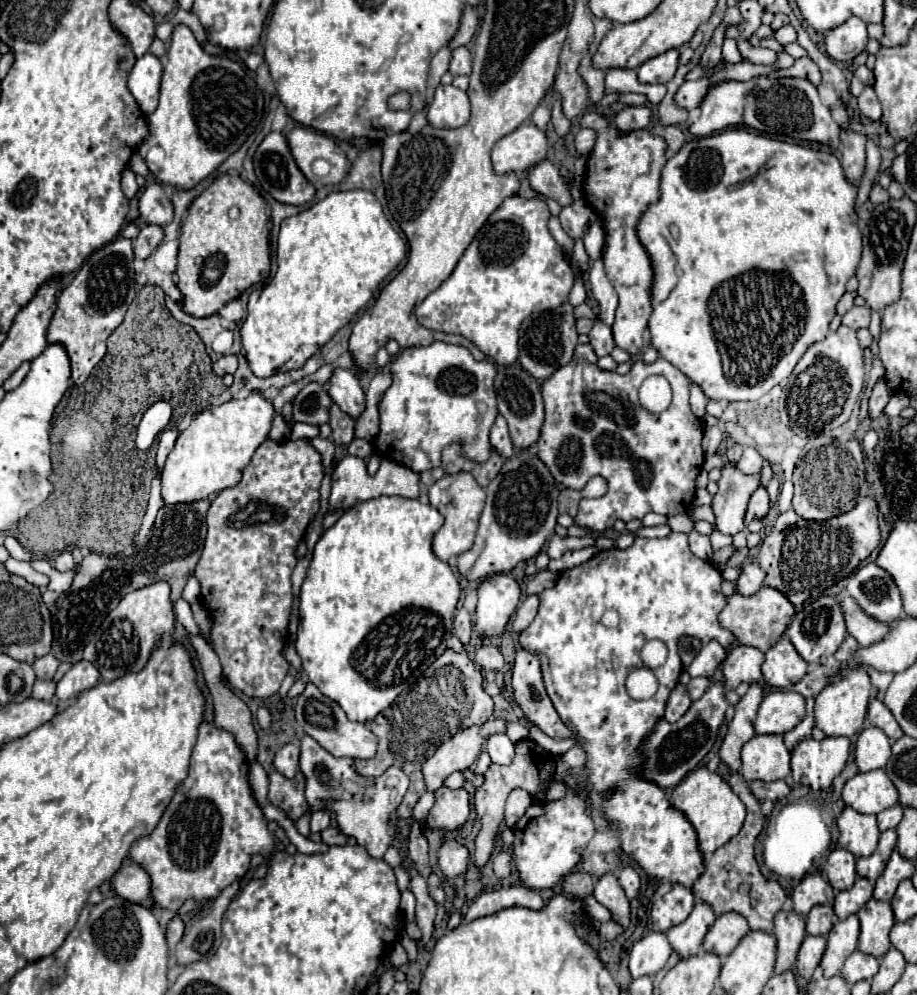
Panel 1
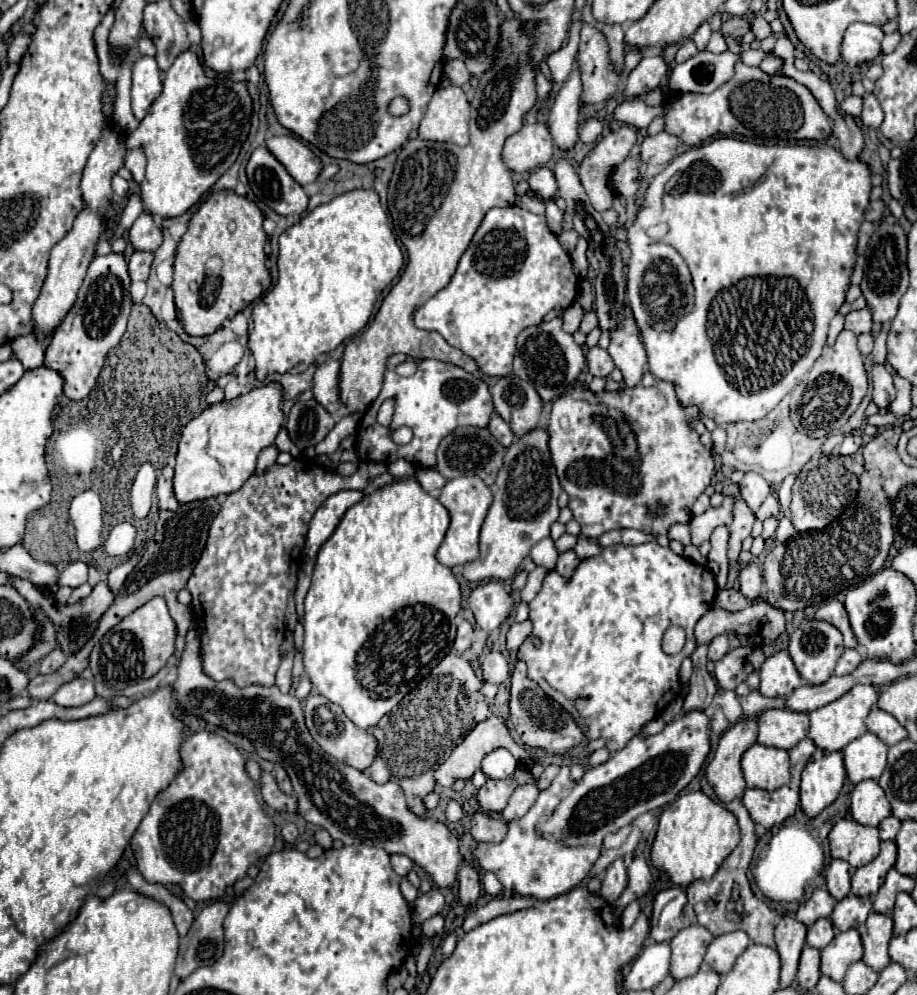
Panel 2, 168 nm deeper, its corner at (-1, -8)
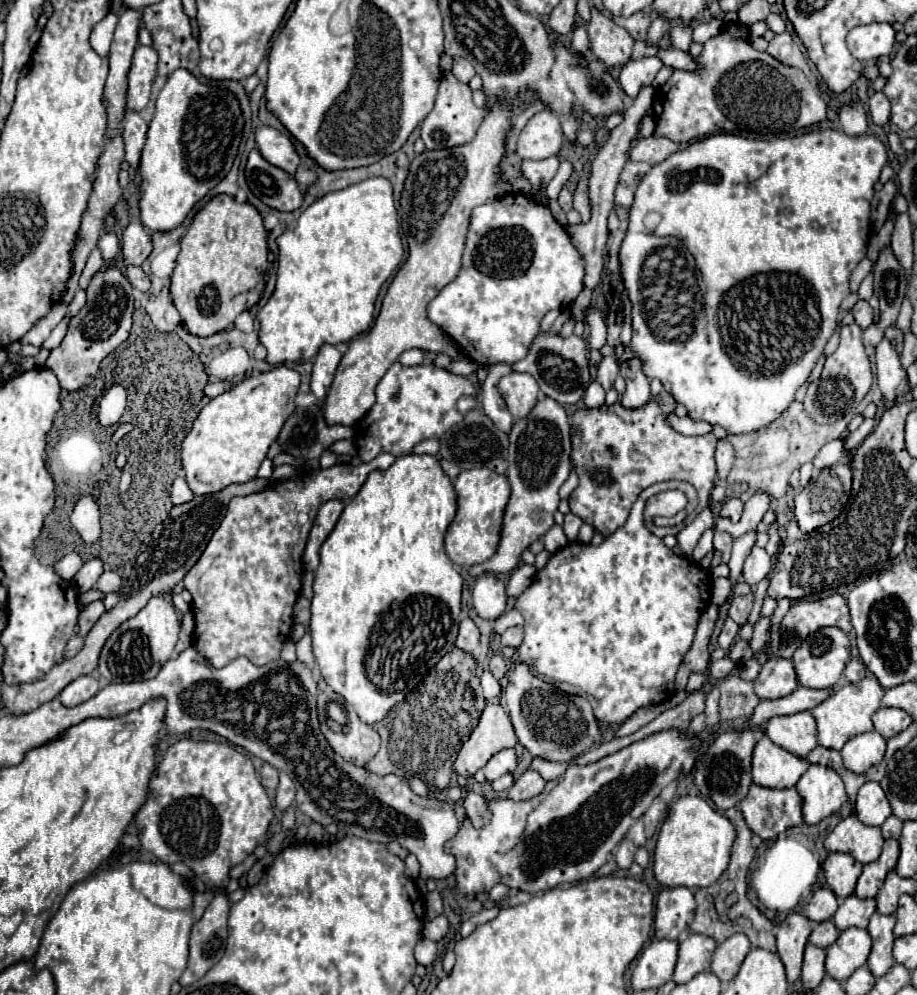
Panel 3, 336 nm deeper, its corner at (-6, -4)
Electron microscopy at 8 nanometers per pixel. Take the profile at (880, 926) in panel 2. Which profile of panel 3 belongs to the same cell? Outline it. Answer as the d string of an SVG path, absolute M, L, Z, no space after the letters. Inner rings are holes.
M874 913L870 917L868 933L872 937L872 951L870 951L866 965L876 979L882 977L884 973L888 973L888 969L894 965L894 957L892 957L892 943L894 943L892 929L894 929L894 925L896 925L894 915Z

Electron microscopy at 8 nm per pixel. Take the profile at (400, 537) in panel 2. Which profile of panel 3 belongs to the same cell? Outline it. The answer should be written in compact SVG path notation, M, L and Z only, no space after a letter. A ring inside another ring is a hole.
M400 455L388 469L384 471L372 471L362 485L362 489L350 499L350 503L344 507L336 527L328 535L328 539L320 547L320 565L314 577L314 599L312 599L312 623L310 623L310 633L312 633L312 649L318 661L318 667L322 671L324 681L338 693L342 695L360 715L360 719L368 725L374 725L386 717L386 713L424 679L424 675L444 657L454 647L456 633L458 633L458 623L460 623L460 595L462 595L462 577L454 569L452 561L448 559L444 551L444 535L448 531L448 525L452 523L456 515L456 491L450 481L450 477L444 473L440 465L438 455Z

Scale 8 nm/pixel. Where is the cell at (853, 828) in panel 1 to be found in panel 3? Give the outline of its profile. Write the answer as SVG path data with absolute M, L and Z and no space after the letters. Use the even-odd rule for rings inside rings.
M848 815L826 837L824 847L828 851L848 853L856 861L866 865L880 857L882 843L884 843L884 837L880 827L868 827L862 821L858 821L856 815Z

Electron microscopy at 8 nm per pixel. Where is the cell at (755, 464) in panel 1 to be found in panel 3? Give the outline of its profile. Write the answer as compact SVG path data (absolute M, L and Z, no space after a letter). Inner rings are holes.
M758 491L750 497L750 501L744 505L744 513L740 517L740 521L729 523L728 518L718 517L714 525L718 531L726 531L732 539L742 537L748 531L756 531L758 523L762 521L762 515L766 513L766 509L770 507L770 499L764 491Z

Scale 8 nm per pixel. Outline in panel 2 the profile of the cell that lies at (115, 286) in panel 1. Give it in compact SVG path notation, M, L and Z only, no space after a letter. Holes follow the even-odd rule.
M123 253L93 257L75 305L69 309L63 323L57 327L45 351L45 365L49 369L55 369L65 379L65 395L69 399L77 401L89 395L89 391L97 383L109 349L113 349L121 341L133 305L129 285L131 277Z

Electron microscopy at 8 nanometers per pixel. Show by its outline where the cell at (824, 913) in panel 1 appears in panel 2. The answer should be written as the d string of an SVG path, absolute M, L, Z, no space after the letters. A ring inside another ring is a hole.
M819 919L815 921L815 925L807 929L807 945L815 949L823 949L825 945L831 943L833 937L835 937L835 929L829 919Z

